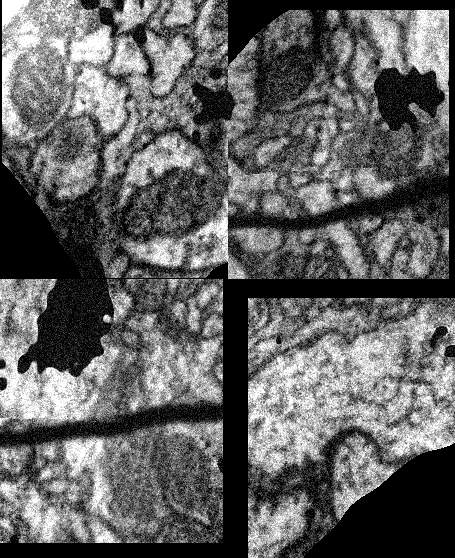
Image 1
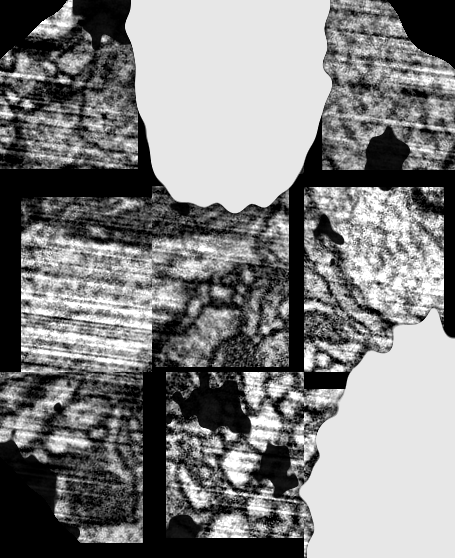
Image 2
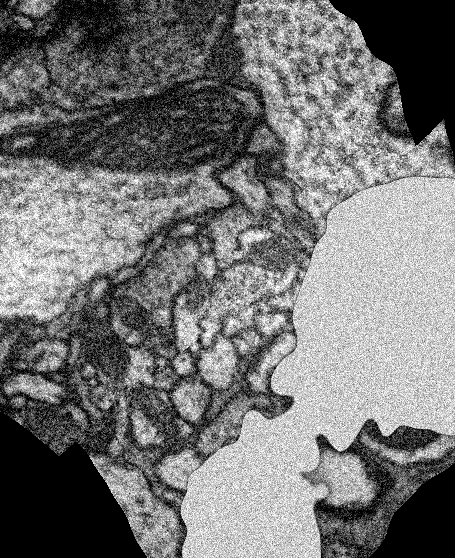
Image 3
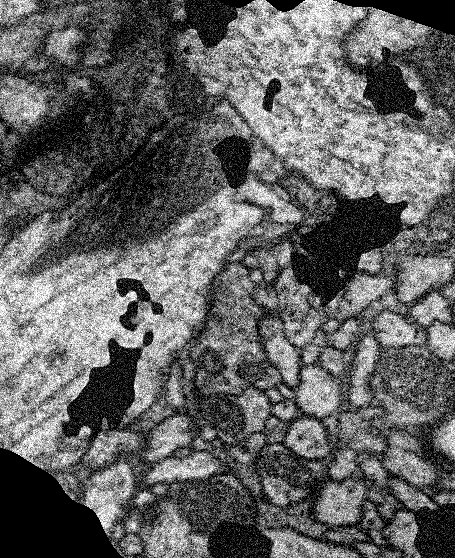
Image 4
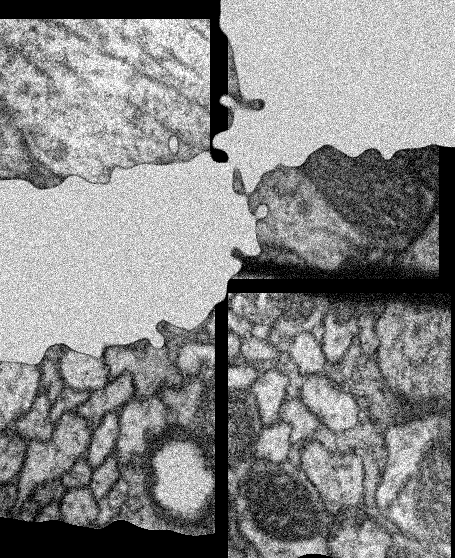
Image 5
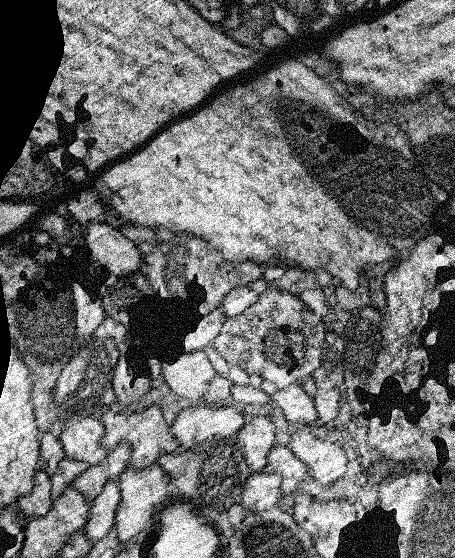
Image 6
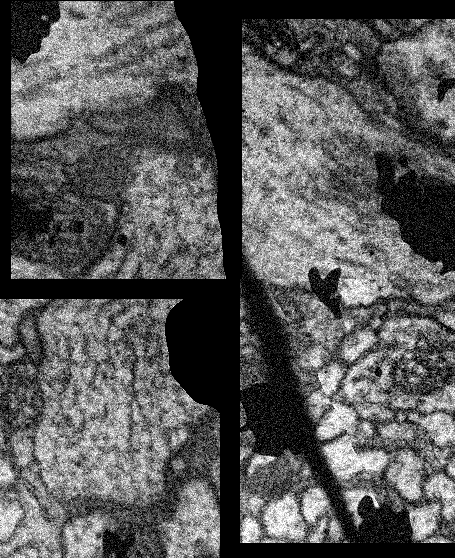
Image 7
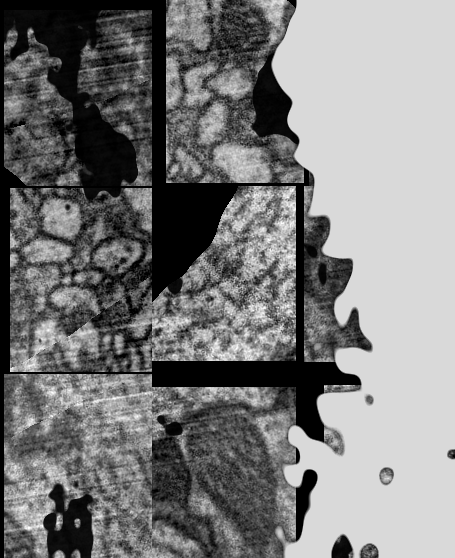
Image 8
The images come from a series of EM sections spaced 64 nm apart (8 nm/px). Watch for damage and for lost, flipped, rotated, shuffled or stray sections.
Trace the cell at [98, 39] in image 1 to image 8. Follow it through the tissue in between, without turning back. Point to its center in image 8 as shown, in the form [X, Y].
[235, 83]

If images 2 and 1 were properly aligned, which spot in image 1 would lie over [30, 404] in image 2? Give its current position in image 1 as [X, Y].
[382, 26]

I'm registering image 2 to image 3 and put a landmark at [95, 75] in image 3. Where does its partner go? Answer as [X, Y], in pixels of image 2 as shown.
[132, 129]

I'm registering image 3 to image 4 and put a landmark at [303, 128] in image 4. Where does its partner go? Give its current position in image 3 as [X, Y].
[316, 145]

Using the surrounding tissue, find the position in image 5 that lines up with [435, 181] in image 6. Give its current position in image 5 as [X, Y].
[430, 179]

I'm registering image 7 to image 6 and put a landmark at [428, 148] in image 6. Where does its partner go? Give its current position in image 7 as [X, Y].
[79, 168]

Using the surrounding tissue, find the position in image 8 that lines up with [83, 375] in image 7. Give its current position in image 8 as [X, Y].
[283, 307]

